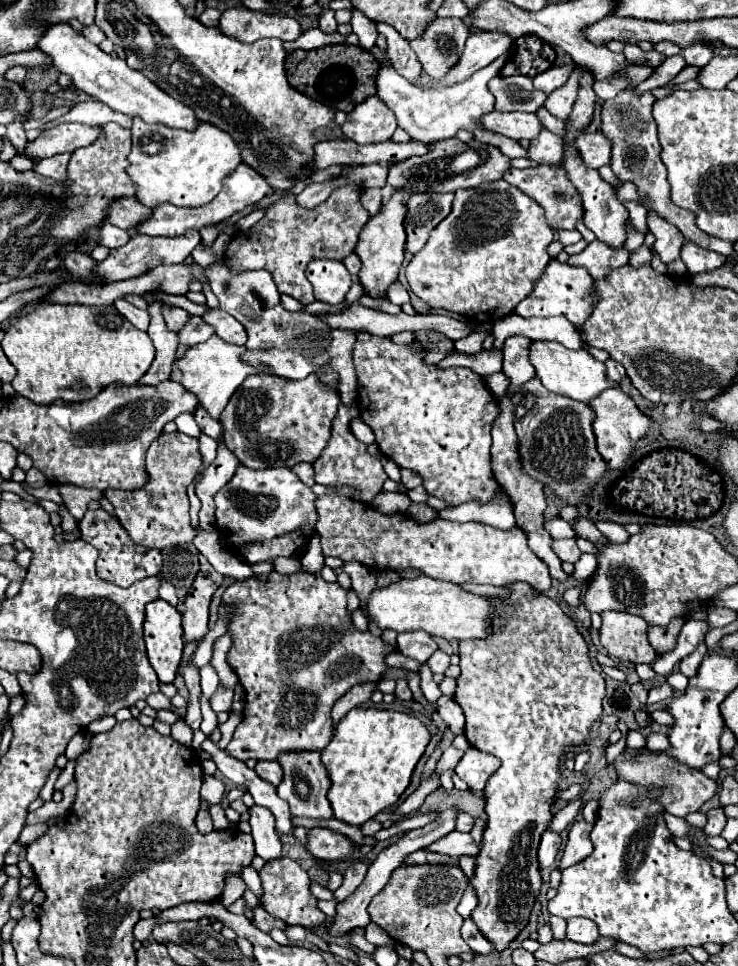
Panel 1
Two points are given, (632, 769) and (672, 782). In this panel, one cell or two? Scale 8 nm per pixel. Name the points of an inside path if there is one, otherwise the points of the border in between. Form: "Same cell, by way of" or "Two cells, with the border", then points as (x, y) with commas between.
Same cell, by way of (652, 775)

